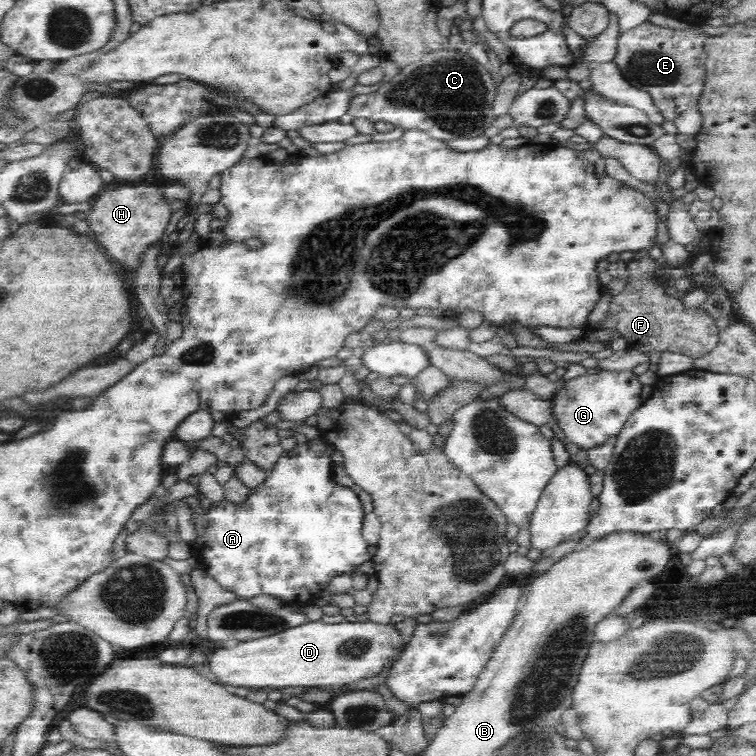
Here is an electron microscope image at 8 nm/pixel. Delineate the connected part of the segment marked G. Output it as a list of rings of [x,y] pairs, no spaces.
[[[600,371],[596,374],[582,375],[567,380],[563,388],[557,391],[552,400],[554,421],[558,424],[570,444],[576,444],[580,449],[590,450],[608,440],[614,439],[619,431],[624,428],[628,417],[641,405],[641,378],[631,372],[608,372]]]

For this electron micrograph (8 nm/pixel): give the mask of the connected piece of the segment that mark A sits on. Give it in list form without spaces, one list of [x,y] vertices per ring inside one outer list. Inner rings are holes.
[[[320,437],[314,440],[307,439],[305,443],[298,443],[292,450],[283,452],[276,464],[276,468],[269,472],[268,478],[260,486],[251,489],[242,502],[236,503],[224,498],[220,502],[204,502],[191,512],[191,524],[194,525],[194,531],[196,532],[194,541],[190,544],[192,554],[199,557],[202,562],[202,568],[216,582],[219,582],[226,590],[234,592],[238,599],[248,601],[252,600],[252,598],[258,598],[258,596],[272,596],[272,598],[281,600],[283,604],[296,599],[307,602],[310,597],[316,595],[319,591],[327,590],[332,578],[344,573],[352,574],[360,564],[370,560],[371,555],[367,549],[369,544],[362,537],[364,511],[360,499],[352,489],[338,485],[332,480],[331,449],[330,445]]]

